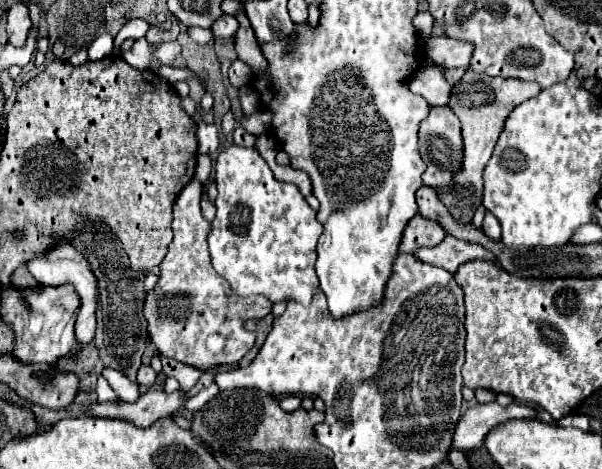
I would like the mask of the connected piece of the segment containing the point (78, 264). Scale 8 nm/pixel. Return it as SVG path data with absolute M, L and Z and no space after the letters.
M58 242L56 248L52 248L44 258L34 258L28 262L28 270L32 272L32 276L42 284L42 286L50 286L50 288L58 288L64 284L74 286L74 290L80 296L80 312L76 318L76 338L78 342L92 342L94 340L94 332L96 332L96 312L98 312L98 280L88 264L88 260L68 242Z

